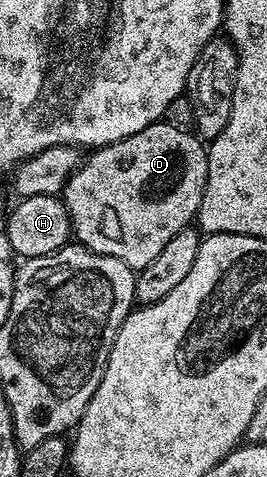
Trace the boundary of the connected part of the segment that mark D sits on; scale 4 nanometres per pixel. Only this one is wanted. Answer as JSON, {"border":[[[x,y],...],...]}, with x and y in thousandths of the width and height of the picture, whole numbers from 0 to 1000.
{"border":[[[603,254],[566,258],[532,279],[502,279],[438,300],[360,308],[348,325],[311,335],[243,388],[232,415],[262,447],[281,507],[352,530],[442,539],[498,568],[528,568],[685,476],[730,461],[757,430],[757,405],[779,369],[779,319],[768,302],[715,273]]]}

